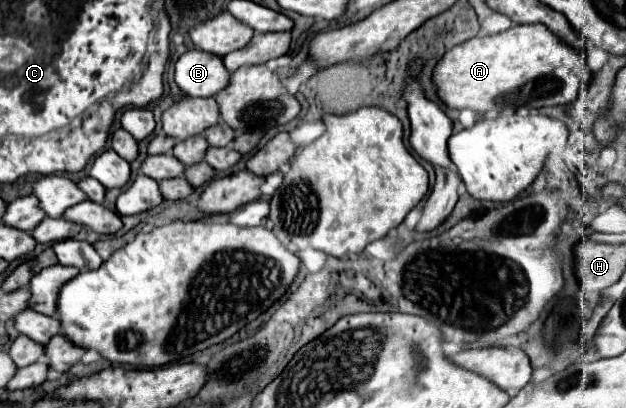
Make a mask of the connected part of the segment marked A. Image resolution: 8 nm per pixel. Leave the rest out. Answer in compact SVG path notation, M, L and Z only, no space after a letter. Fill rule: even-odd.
M533 23L533 25L513 25L511 29L489 35L489 37L473 37L465 43L455 45L449 49L441 61L433 67L431 81L435 85L437 97L449 107L449 109L471 109L479 115L487 111L501 111L505 105L527 105L541 109L545 105L569 105L577 99L579 91L589 81L591 71L585 65L585 59L573 49L565 47L545 25Z

